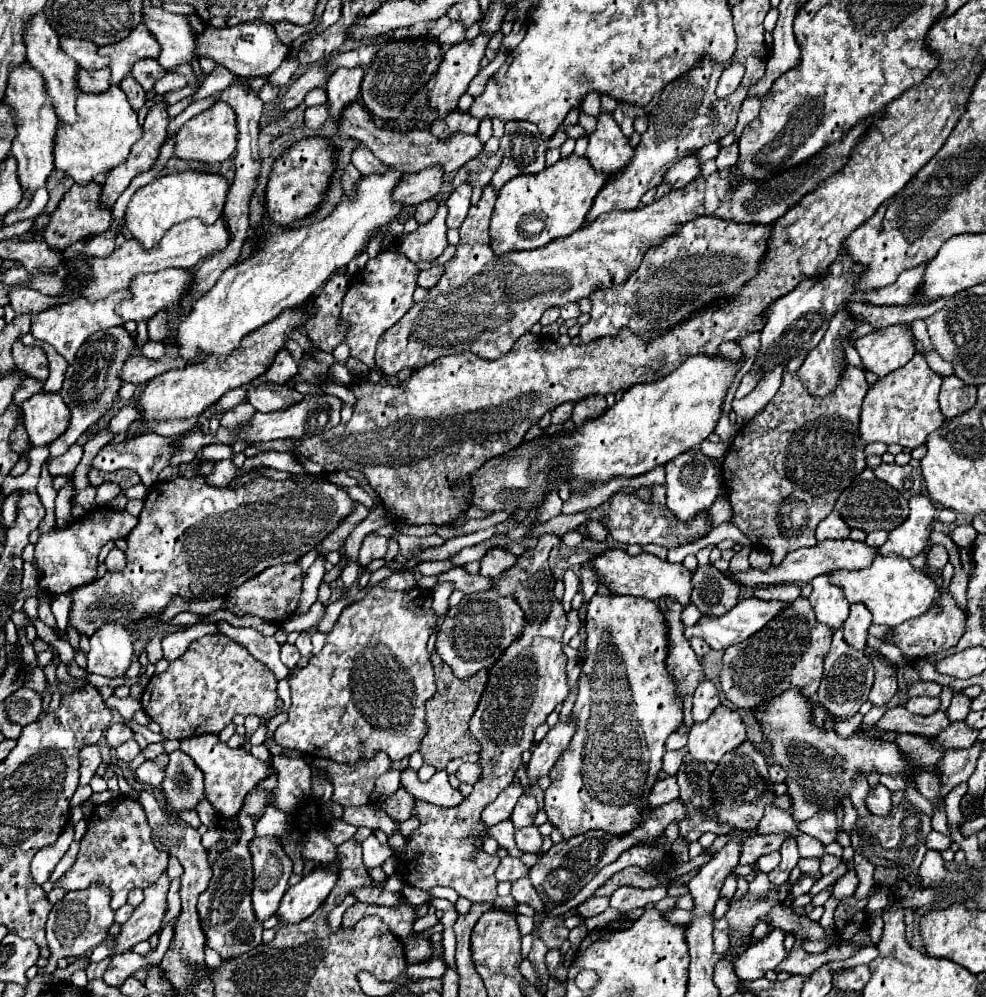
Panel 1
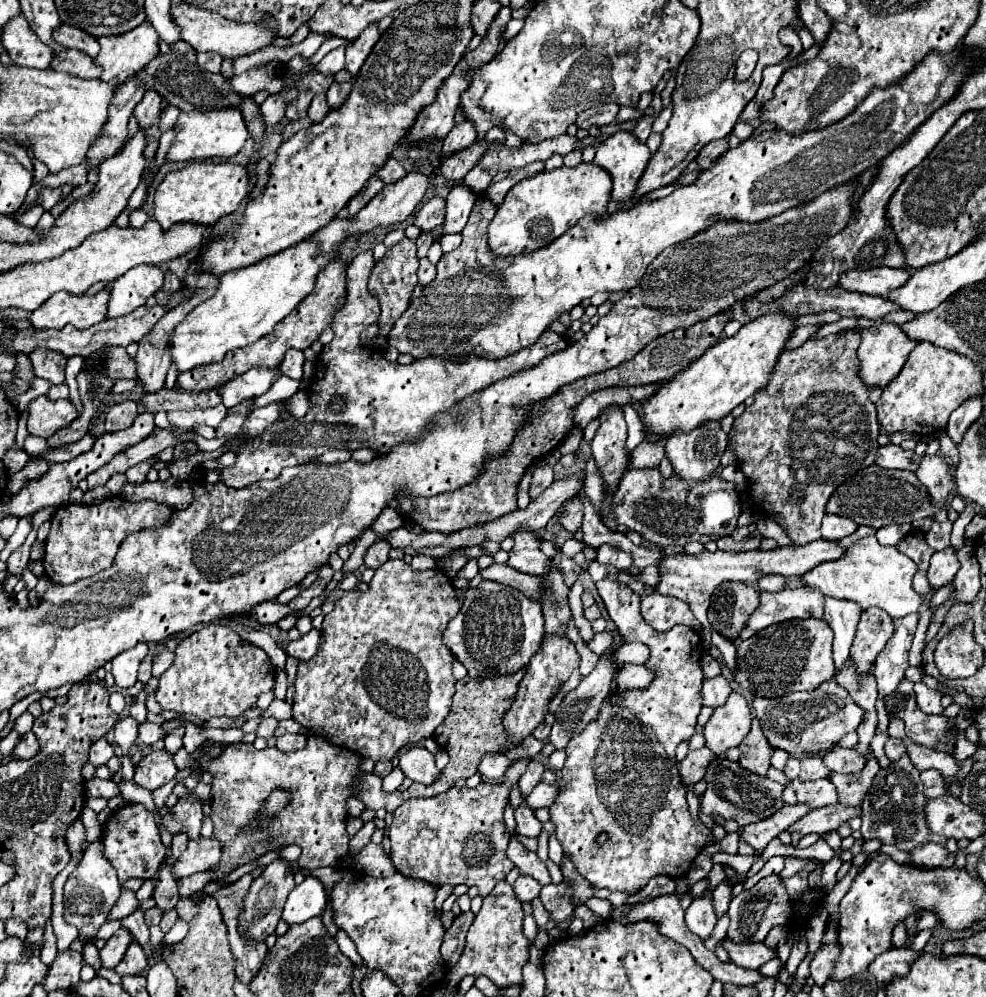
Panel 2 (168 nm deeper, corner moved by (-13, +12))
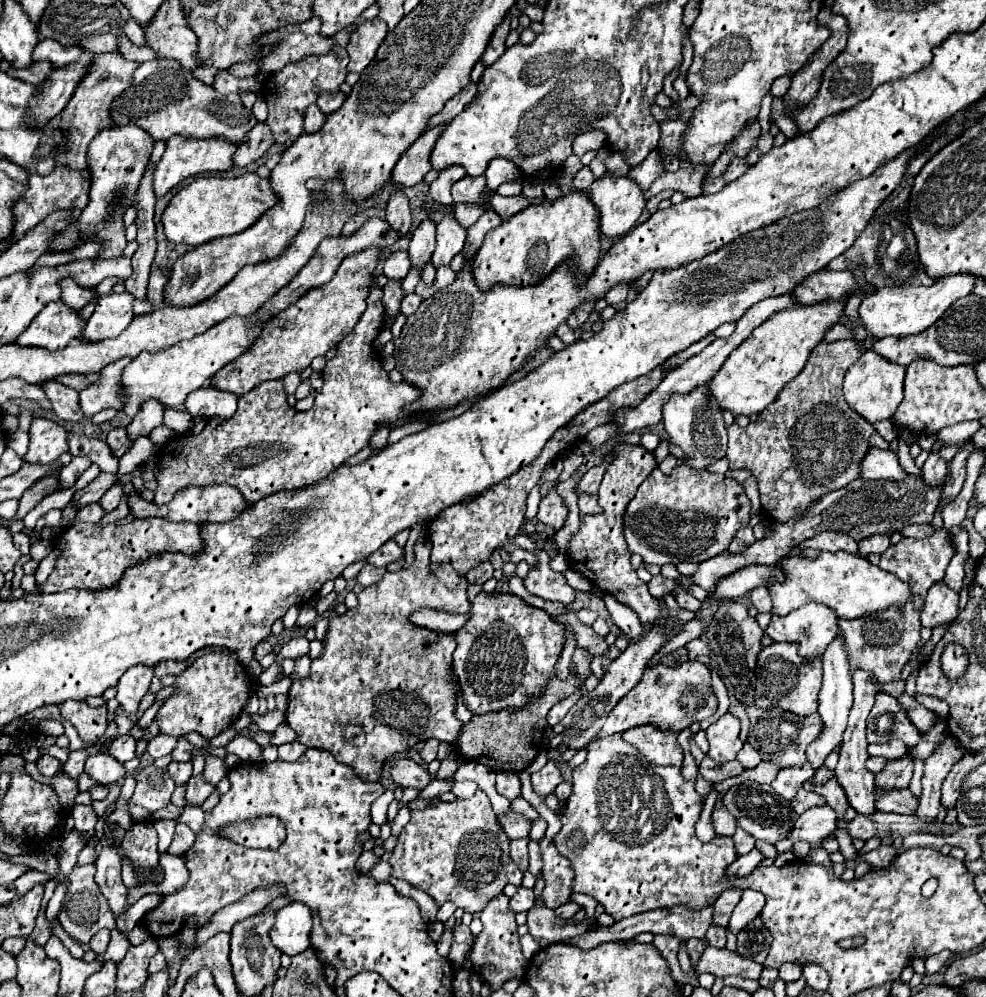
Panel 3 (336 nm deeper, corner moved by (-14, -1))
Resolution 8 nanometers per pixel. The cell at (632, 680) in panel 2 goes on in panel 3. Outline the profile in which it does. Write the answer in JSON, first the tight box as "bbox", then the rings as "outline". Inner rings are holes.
{"bbox":[597,660,717,736],"outline":[[[687,660],[679,666],[657,664],[653,668],[647,668],[643,672],[641,682],[617,702],[617,706],[607,714],[607,720],[597,736],[625,732],[627,728],[649,724],[649,722],[659,728],[673,728],[673,730],[681,728],[683,730],[691,722],[701,722],[705,718],[713,716],[715,710],[717,710],[717,700],[711,690],[711,674],[709,674],[707,666],[703,666],[701,662],[695,662],[695,660]],[[687,694],[695,694],[697,698],[701,698],[703,706],[695,708],[693,712],[687,712],[687,708],[681,704],[681,696],[687,696]]]}

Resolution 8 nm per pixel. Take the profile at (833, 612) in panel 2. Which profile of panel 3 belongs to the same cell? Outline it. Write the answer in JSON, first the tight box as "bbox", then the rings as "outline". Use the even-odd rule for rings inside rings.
{"bbox":[807,636,853,768],"outline":[[[837,636],[831,642],[831,648],[827,648],[827,652],[823,654],[823,688],[819,692],[819,714],[823,718],[823,732],[817,740],[811,742],[811,746],[807,748],[807,760],[811,762],[813,768],[819,768],[827,754],[841,742],[843,730],[847,726],[847,716],[849,710],[853,706],[853,680],[851,680],[851,664],[849,664],[849,656],[847,656],[847,646],[843,644],[843,638]]]}

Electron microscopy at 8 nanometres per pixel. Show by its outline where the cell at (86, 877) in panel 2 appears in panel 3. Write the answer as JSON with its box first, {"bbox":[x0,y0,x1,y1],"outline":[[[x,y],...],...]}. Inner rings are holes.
{"bbox":[59,864,115,944],"outline":[[[87,864],[87,866],[75,866],[71,872],[71,886],[69,892],[63,900],[63,908],[59,914],[59,924],[61,928],[75,940],[81,944],[89,944],[91,938],[95,936],[95,932],[99,932],[101,928],[115,928],[115,916],[107,904],[107,898],[103,896],[103,892],[99,890],[97,882],[93,880],[95,876],[95,864]]]}

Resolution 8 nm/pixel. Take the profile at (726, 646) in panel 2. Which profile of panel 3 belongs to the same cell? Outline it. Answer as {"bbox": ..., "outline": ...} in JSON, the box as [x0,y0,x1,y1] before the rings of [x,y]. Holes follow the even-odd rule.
{"bbox":[747,704,823,768],"outline":[[[747,704],[747,714],[751,720],[749,744],[761,754],[765,762],[775,762],[781,768],[805,764],[807,746],[811,744],[811,740],[815,740],[815,736],[819,736],[819,732],[823,732],[823,720],[819,720],[819,712],[811,716],[795,716],[793,712],[787,712],[781,708],[763,710],[763,708],[757,708],[755,704]]]}

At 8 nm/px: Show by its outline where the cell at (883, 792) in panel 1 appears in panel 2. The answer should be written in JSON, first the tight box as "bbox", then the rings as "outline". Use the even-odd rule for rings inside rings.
{"bbox":[830,757,880,807],"outline":[[[870,757],[866,761],[866,767],[860,773],[852,773],[852,775],[830,773],[830,781],[834,783],[834,787],[838,791],[838,803],[850,805],[850,807],[862,805],[862,799],[864,799],[866,791],[870,789],[870,783],[872,783],[874,775],[878,773],[878,769],[880,769],[880,765],[878,765],[876,757]]]}

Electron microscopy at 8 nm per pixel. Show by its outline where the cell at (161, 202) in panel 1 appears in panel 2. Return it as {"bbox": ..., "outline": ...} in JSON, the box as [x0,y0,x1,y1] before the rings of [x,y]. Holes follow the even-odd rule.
{"bbox":[154,161,254,231],"outline":[[[194,161],[180,171],[168,173],[166,179],[160,183],[154,195],[154,219],[164,231],[176,223],[196,223],[212,227],[222,217],[234,213],[252,191],[254,183],[244,165]]]}

